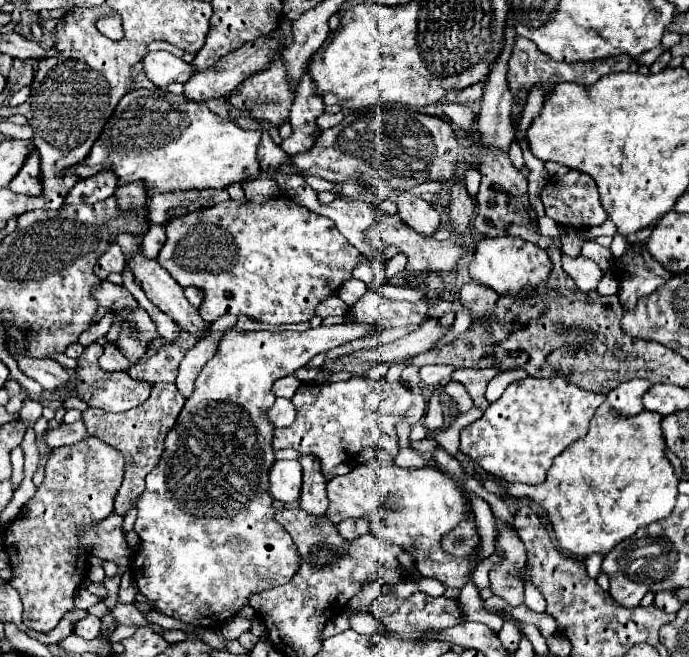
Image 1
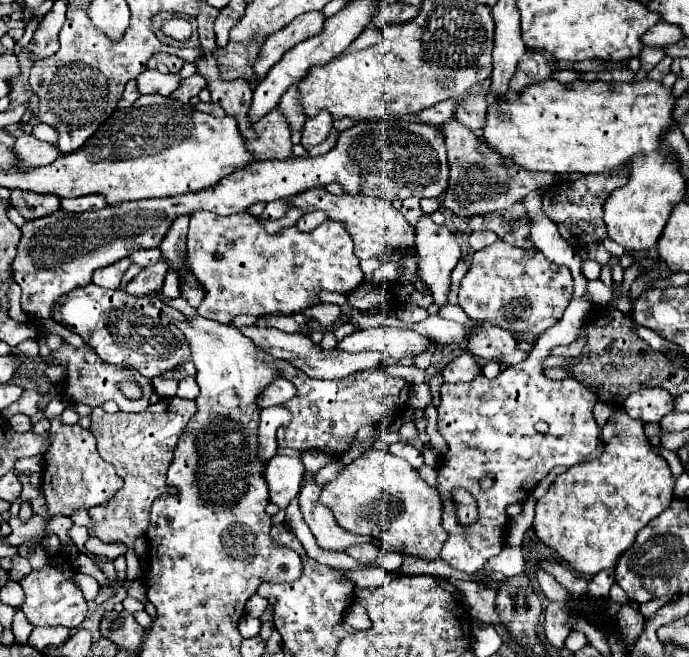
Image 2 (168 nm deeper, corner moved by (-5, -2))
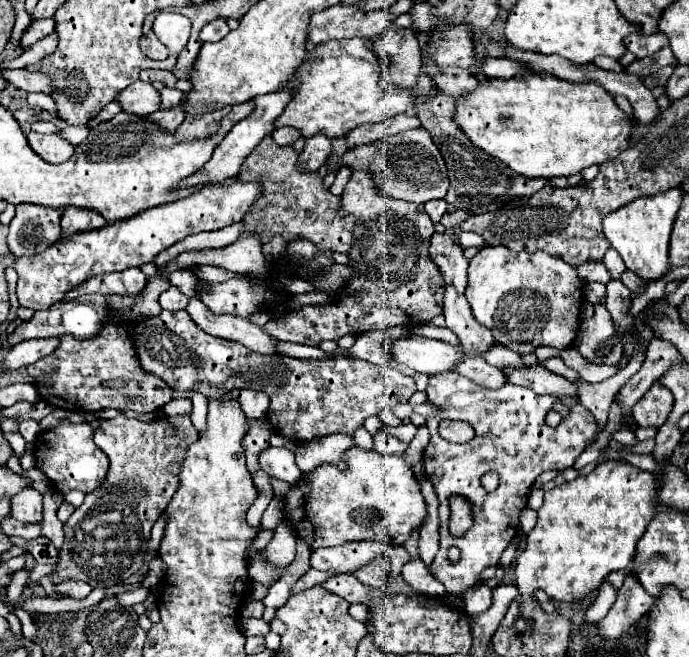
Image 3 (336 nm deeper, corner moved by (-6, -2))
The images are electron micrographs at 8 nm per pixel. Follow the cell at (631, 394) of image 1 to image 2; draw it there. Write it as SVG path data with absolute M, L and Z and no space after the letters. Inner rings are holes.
M643 387L623 401L623 409L633 419L659 423L661 417L673 411L673 397L661 387Z

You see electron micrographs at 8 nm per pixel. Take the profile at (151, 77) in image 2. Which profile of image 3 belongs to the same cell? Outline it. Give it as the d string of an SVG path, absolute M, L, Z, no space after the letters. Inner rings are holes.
M134 81L128 89L118 93L116 101L120 103L124 113L136 117L148 117L150 113L160 109L160 93L144 81Z

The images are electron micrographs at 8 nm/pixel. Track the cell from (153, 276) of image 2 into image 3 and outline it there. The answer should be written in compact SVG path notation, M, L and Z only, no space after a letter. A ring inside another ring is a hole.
M150 277L146 289L138 297L118 297L108 295L106 303L110 309L110 317L106 317L102 331L86 341L78 341L74 337L60 337L60 347L42 361L36 361L34 365L28 365L26 371L34 379L34 385L44 401L48 401L52 407L68 409L68 411L100 411L106 407L118 409L118 411L158 411L168 401L172 401L174 391L160 381L160 377L154 377L152 373L146 373L138 361L134 341L130 337L130 331L126 325L130 321L140 321L148 317L158 317L162 313L162 307L158 303L158 295L166 291L166 277ZM116 379L134 379L140 383L142 393L138 397L124 397L116 389L106 387L106 381Z

